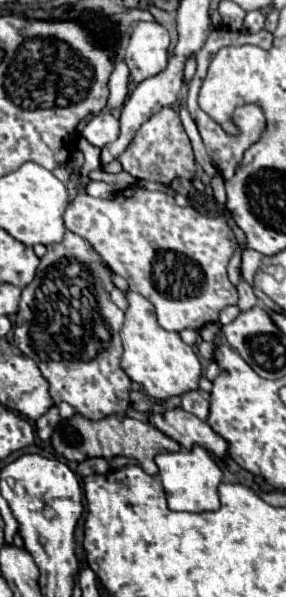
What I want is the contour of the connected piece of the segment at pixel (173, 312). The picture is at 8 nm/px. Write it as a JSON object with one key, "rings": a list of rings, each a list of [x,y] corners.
{"rings":[[[129,186],[119,190],[113,198],[77,194],[67,206],[63,220],[67,230],[87,238],[95,246],[109,268],[129,282],[131,292],[139,292],[155,306],[159,324],[165,330],[199,330],[209,322],[217,322],[219,312],[225,306],[237,304],[237,289],[229,282],[227,272],[229,260],[237,250],[237,242],[223,216],[209,218],[191,206],[177,206],[173,196],[165,192],[149,192],[139,186]]]}

